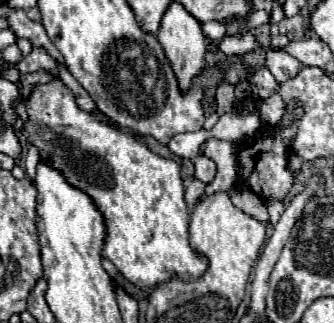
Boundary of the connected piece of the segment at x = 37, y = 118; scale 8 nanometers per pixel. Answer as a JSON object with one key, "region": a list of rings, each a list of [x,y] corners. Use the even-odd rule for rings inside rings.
{"region":[[[52,80],[34,88],[32,94],[26,98],[26,110],[28,122],[24,134],[28,142],[36,144],[40,150],[40,158],[48,160],[54,168],[60,168],[70,184],[92,196],[98,210],[104,214],[106,242],[102,248],[102,256],[108,258],[124,278],[128,278],[138,288],[152,288],[174,276],[190,282],[206,272],[206,256],[194,252],[194,248],[190,246],[190,214],[184,200],[180,166],[174,160],[166,160],[154,154],[146,144],[138,142],[134,136],[118,128],[96,122],[92,114],[78,108],[74,94],[64,86],[62,80]]]}

